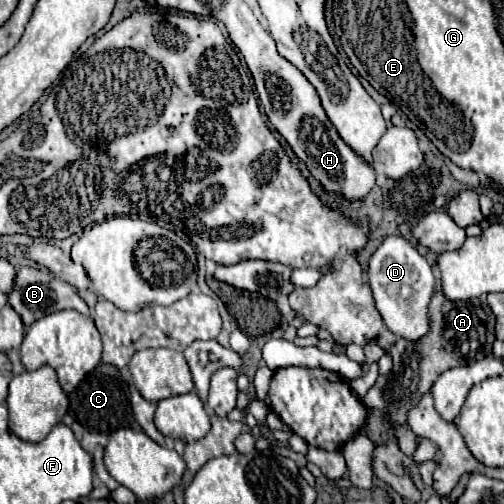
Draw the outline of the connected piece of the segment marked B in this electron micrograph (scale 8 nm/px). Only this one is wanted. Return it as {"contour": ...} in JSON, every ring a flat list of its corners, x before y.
{"contour":[[30,266,18,268,16,278,14,278,14,286,12,286,12,290,6,296,8,296,8,306,12,306,20,314,24,326,30,326,36,320,40,320,42,316,58,312,58,310,64,310,64,308,74,308,74,310,78,310,82,314,88,314,88,306,78,296,74,286,64,284,60,278,52,276,50,272,42,272,42,270,30,268]]}

